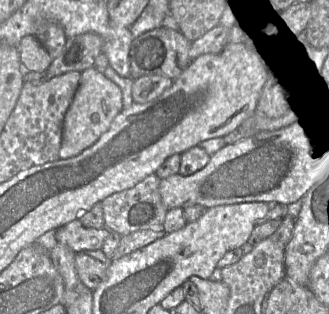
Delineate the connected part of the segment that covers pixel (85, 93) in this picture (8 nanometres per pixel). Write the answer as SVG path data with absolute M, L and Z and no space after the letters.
M90 67L81 72L79 87L64 119L60 158L74 157L92 146L109 129L122 109L122 92L113 81L96 67Z

